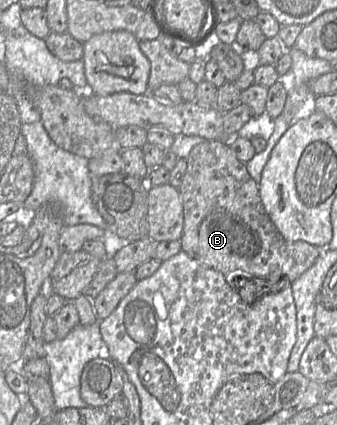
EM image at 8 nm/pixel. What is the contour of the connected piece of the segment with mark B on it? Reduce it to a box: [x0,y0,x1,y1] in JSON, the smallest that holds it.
[178,140,321,285]

